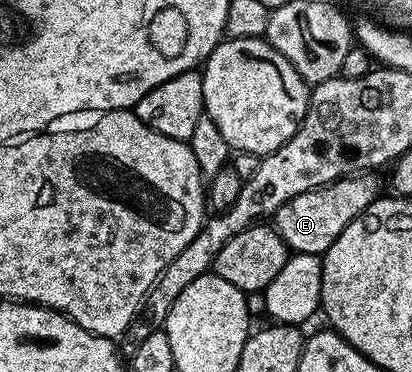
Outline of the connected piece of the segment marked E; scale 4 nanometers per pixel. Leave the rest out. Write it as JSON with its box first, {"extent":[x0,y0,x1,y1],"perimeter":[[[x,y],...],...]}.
{"extent":[272,174,382,256],"perimeter":[[[380,174],[349,175],[307,193],[299,193],[299,197],[291,197],[291,201],[272,215],[272,226],[277,228],[290,252],[324,256],[335,237],[339,237],[339,233],[343,233],[343,229],[347,229],[347,225],[351,225],[351,221],[355,221],[355,217],[359,217],[359,213],[363,213],[382,194],[381,179],[377,175]]]}

